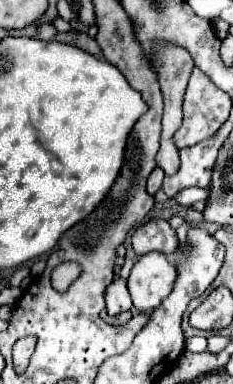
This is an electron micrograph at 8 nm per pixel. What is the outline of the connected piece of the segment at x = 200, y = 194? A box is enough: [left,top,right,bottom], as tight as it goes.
[177,187,209,207]

